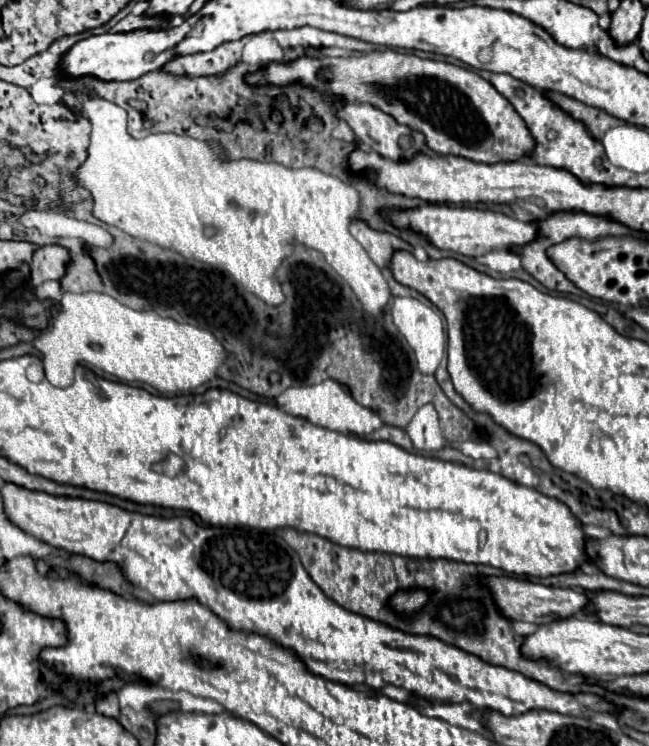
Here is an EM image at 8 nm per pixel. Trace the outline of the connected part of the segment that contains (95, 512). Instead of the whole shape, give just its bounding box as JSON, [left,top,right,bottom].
[1,484,611,716]

